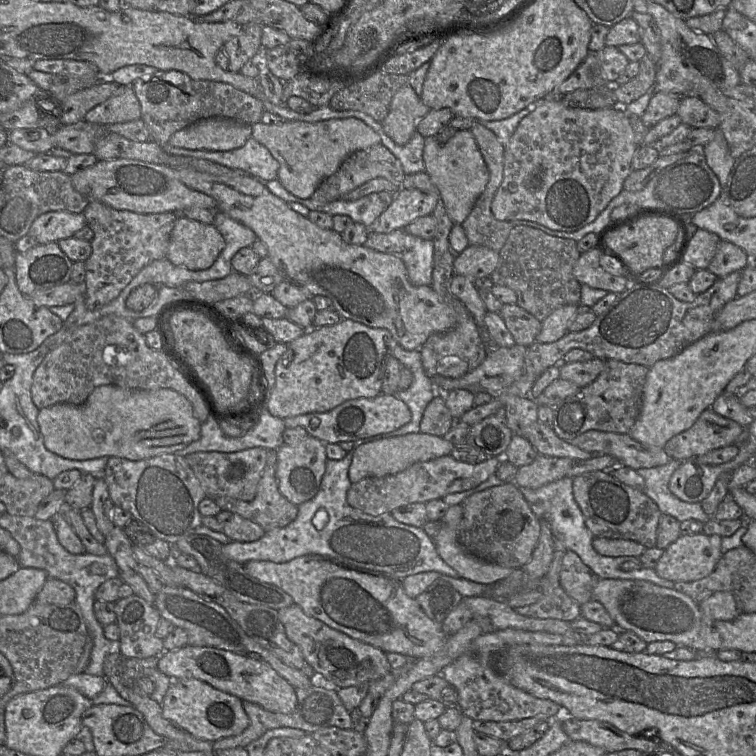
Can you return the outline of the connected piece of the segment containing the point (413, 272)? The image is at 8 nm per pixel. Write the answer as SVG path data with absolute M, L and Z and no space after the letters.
M407 233L405 249L399 255L405 264L409 281L415 286L432 284L433 240L422 239Z

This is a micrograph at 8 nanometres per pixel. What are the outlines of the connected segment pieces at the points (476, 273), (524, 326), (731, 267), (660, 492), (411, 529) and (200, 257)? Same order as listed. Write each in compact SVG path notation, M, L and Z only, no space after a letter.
M468 245L454 258L454 274L473 281L490 277L499 262L499 252L480 245Z
M503 304L499 314L516 344L529 347L536 342L542 327L540 320L516 304Z
M721 240L707 270L718 278L722 278L732 272L742 271L750 264L751 259L743 249L728 241Z
M672 459L665 465L636 470L638 474L645 480L645 487L643 489L643 492L657 504L662 514L673 516L680 522L695 519L701 521L702 523L705 523L710 519L710 516L704 512L700 503L684 502L677 498L669 490L670 478L672 474L681 466L681 464L682 461Z
M350 451L340 460L327 459L318 492L298 505L294 521L283 528L267 531L253 542L232 541L225 544L223 554L242 565L251 560L284 563L299 556L319 554L381 572L399 581L421 572L437 571L442 574L441 579L451 584L463 597L484 595L490 586L460 577L439 556L433 539L423 528L401 523L391 513L370 515L349 505L346 495L352 484L348 476L352 457L353 451Z
M180 217L171 232L166 258L189 270L206 270L225 248L225 240L213 224Z

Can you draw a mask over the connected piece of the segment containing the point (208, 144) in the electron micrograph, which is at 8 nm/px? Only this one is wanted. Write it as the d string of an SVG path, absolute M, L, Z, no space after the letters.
M229 118L201 119L175 132L169 144L189 150L229 151L246 143L251 126Z

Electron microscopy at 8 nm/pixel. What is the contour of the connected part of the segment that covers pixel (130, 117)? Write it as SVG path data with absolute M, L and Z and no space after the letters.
M121 86L117 95L95 106L87 112L84 121L109 125L138 120L141 106L131 86Z

